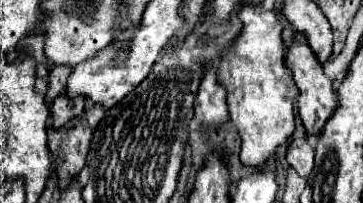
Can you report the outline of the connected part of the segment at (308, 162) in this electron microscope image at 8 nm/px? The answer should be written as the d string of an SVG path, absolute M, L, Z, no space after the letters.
M293 140L287 148L287 162L301 174L301 176L309 176L309 172L313 170L313 156L315 150L311 146L309 140Z

